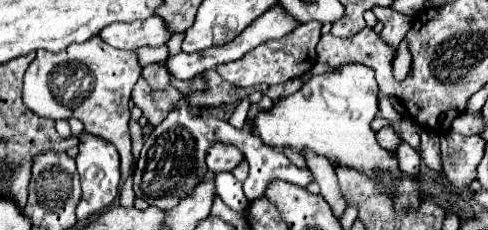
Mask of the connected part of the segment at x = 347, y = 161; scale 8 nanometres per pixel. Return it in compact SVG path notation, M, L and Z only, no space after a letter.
M345 63L333 71L313 75L297 93L277 99L271 109L261 109L253 119L245 121L245 129L259 135L267 147L291 147L299 155L303 155L303 151L313 151L315 155L327 157L335 167L355 169L385 187L393 199L395 211L417 211L427 197L421 189L423 181L419 173L409 175L401 171L397 153L379 145L377 131L371 127L377 113L379 89L375 71L363 63Z

